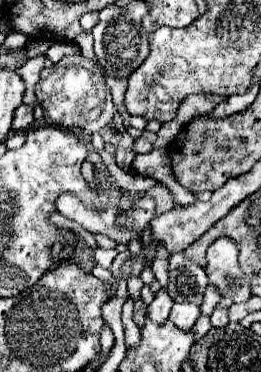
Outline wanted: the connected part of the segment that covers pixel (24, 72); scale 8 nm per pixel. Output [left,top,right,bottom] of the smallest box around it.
[17,57,53,107]

